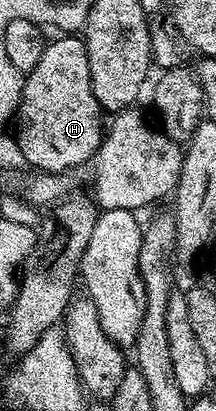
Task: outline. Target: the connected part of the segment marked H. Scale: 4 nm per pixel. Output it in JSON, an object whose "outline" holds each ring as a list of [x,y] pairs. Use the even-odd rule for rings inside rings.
{"outline":[[[64,35],[61,39],[45,42],[42,58],[32,71],[24,75],[24,88],[20,94],[18,123],[20,135],[18,142],[25,164],[40,173],[68,173],[71,167],[80,167],[89,162],[100,147],[102,126],[100,127],[102,108],[94,97],[90,85],[90,61],[86,53],[83,38]]]}

